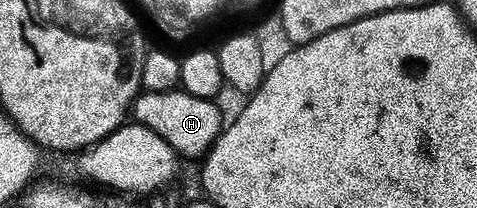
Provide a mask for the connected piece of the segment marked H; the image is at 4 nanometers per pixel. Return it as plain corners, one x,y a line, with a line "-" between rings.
182,88
167,91
146,90
138,93
133,101
131,118
136,125
151,128
151,132
162,138
173,149
174,154
182,159
201,160
208,154
223,129
221,110
216,104
212,98
193,96

